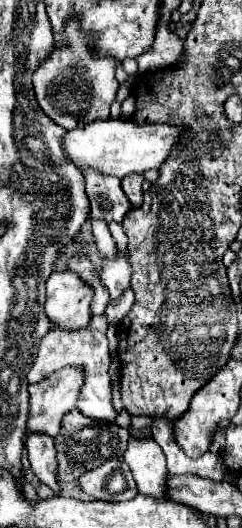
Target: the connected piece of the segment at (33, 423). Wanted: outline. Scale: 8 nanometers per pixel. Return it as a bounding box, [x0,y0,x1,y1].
[27,367,85,437]

